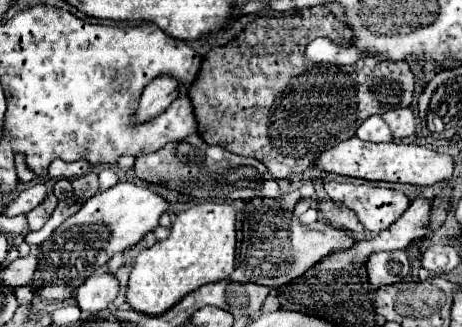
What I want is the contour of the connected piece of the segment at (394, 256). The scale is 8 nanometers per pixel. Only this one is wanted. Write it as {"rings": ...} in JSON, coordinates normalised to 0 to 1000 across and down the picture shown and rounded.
{"rings":[[[842,768],[842,774],[807,774],[794,798],[799,865],[820,884],[829,872],[851,872],[872,859],[885,841],[885,792],[877,768]]]}

